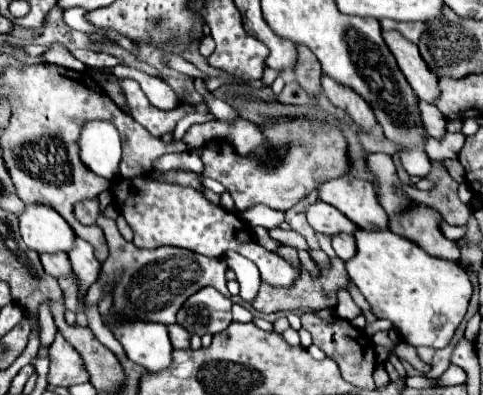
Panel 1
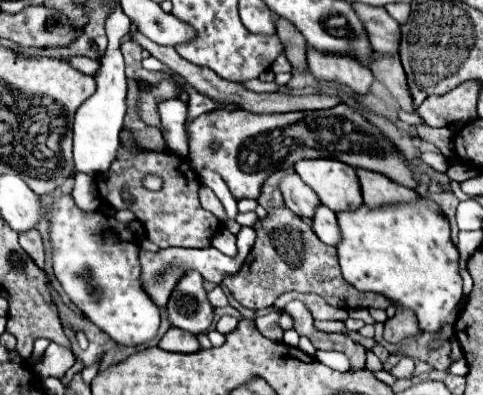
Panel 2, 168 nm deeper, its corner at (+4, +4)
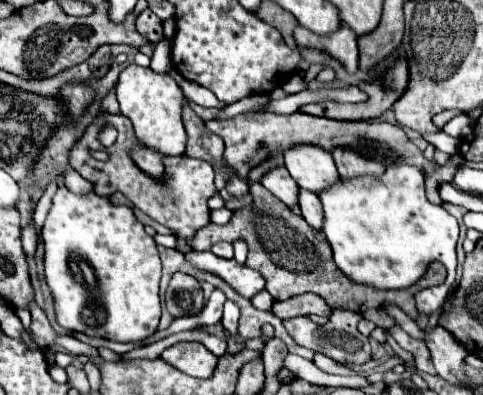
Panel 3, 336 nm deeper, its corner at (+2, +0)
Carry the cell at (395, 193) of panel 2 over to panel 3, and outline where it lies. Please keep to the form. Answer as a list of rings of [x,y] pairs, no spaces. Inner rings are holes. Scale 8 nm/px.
[[[334,148],[332,150],[334,164],[338,168],[338,174],[342,178],[352,178],[352,176],[364,176],[364,174],[374,174],[380,176],[384,172],[382,162],[372,160],[372,158],[362,158],[356,150],[346,150],[346,148]]]

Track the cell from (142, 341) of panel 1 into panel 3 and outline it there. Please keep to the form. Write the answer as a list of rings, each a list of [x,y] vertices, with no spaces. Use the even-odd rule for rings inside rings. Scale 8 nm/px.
[[[60,184],[52,196],[52,206],[42,228],[42,238],[46,240],[44,276],[54,300],[56,322],[62,328],[114,342],[144,340],[158,330],[162,316],[158,294],[162,264],[158,246],[154,238],[144,232],[144,226],[138,222],[130,206],[116,206],[108,196],[98,196],[96,192],[74,194],[64,184]]]

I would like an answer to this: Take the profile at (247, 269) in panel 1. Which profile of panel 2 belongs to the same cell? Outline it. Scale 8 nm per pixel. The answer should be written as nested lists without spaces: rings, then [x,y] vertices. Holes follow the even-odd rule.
[[[220,230],[216,236],[214,236],[214,240],[212,240],[212,246],[214,248],[218,248],[222,254],[226,254],[226,256],[234,256],[236,258],[236,252],[238,252],[238,248],[236,248],[236,236],[230,232],[230,230]]]

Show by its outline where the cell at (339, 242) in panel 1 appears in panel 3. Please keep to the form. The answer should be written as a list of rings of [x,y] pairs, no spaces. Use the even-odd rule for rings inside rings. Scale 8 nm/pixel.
[[[298,190],[300,192],[300,210],[302,210],[302,218],[312,226],[312,228],[318,228],[322,230],[322,218],[324,218],[324,210],[322,210],[322,204],[318,200],[318,196],[310,190]]]

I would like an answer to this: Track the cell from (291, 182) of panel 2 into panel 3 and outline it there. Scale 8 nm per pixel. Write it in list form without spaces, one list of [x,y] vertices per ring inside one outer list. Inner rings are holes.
[[[276,166],[270,172],[266,172],[260,180],[276,198],[280,198],[288,208],[298,204],[298,184],[294,178],[290,178],[288,170],[284,166]]]

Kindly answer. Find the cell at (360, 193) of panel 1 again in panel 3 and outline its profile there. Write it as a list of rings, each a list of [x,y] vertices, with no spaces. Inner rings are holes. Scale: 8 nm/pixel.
[[[298,144],[284,150],[284,166],[298,186],[318,192],[338,180],[338,170],[328,150],[310,144]]]

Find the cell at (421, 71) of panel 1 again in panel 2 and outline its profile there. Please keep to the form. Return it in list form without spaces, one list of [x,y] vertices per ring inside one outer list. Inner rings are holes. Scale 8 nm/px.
[[[354,4],[354,10],[364,22],[370,44],[378,54],[398,54],[400,48],[400,24],[390,18],[386,8],[372,8],[366,4]]]

